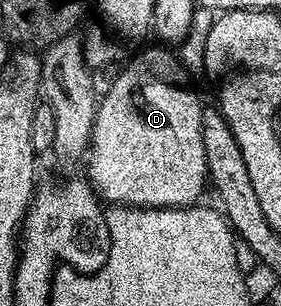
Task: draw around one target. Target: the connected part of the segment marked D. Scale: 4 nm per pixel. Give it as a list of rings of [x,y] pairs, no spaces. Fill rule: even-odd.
[[[156,46],[152,49],[146,50],[144,53],[140,54],[138,58],[135,59],[134,62],[131,63],[130,66],[127,67],[126,70],[123,71],[122,74],[119,75],[118,78],[115,79],[114,82],[110,85],[110,90],[107,91],[106,94],[101,94],[100,100],[97,102],[95,111],[94,111],[94,122],[92,123],[92,133],[90,135],[90,148],[88,152],[85,154],[84,157],[84,166],[86,165],[86,173],[85,176],[88,178],[91,185],[94,186],[94,192],[97,194],[99,198],[103,202],[109,203],[111,206],[116,205],[137,205],[139,209],[184,209],[190,206],[193,206],[195,204],[194,201],[197,199],[198,196],[202,193],[202,188],[207,188],[208,185],[208,178],[206,175],[206,160],[204,159],[204,135],[202,134],[202,110],[204,108],[203,102],[198,102],[198,97],[196,94],[193,93],[192,90],[189,89],[188,86],[186,86],[186,77],[184,74],[182,74],[182,69],[180,66],[178,66],[178,61],[176,58],[173,57],[173,55],[164,50],[167,48]]]

